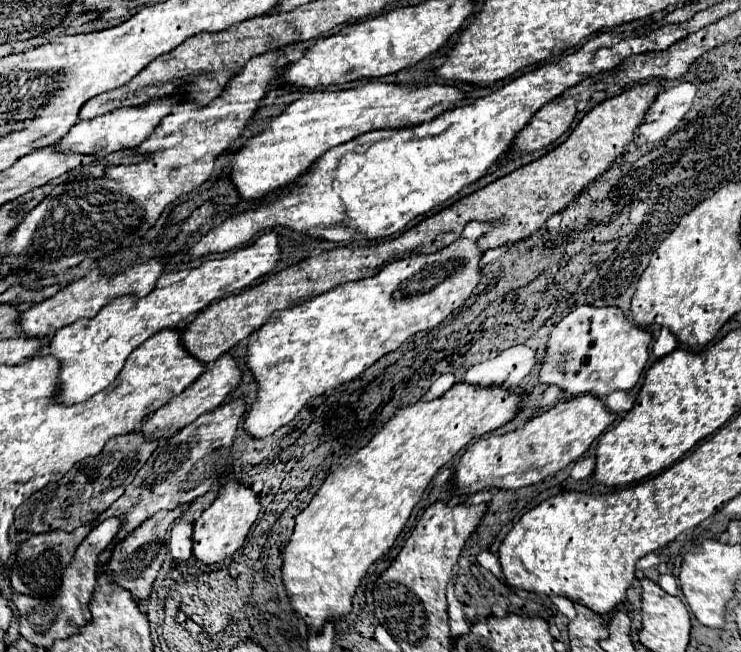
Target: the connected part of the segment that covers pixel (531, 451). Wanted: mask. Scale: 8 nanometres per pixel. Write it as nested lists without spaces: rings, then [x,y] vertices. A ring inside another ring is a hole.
[[[572,397],[570,401],[558,403],[542,415],[530,419],[516,431],[510,431],[506,435],[490,435],[470,445],[456,467],[456,487],[460,493],[468,495],[470,485],[474,485],[474,493],[492,487],[520,489],[534,485],[576,461],[614,421],[616,413],[608,411],[598,397]]]

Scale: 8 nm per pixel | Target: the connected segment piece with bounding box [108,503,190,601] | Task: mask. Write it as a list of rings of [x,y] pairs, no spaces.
[[[182,505],[182,507],[176,507],[172,511],[158,511],[156,515],[152,515],[150,519],[146,519],[138,529],[134,529],[112,553],[112,559],[108,563],[108,571],[114,575],[116,583],[124,589],[128,589],[138,601],[144,601],[148,599],[150,595],[150,587],[152,587],[152,581],[156,579],[160,567],[162,567],[162,561],[164,561],[164,555],[166,555],[166,533],[168,529],[182,517],[182,513],[188,509],[190,505]]]

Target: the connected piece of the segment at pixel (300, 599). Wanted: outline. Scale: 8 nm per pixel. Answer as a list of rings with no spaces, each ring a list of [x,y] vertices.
[[[458,383],[434,401],[418,401],[400,409],[364,449],[346,457],[344,463],[324,479],[308,507],[296,517],[296,527],[290,543],[284,549],[282,565],[282,583],[286,587],[290,607],[304,619],[306,627],[318,633],[324,623],[342,619],[352,611],[352,597],[360,585],[360,579],[368,567],[394,545],[398,533],[404,529],[414,505],[420,501],[436,471],[470,441],[508,423],[516,415],[518,405],[518,391]]]

